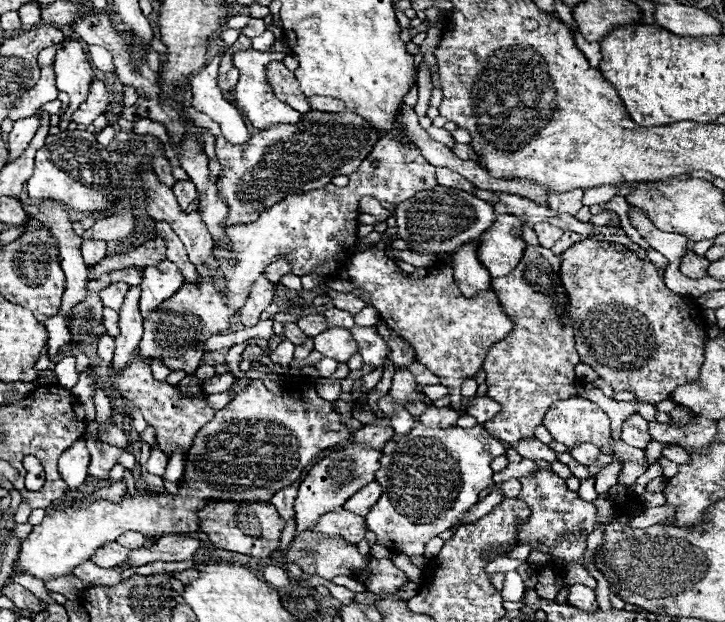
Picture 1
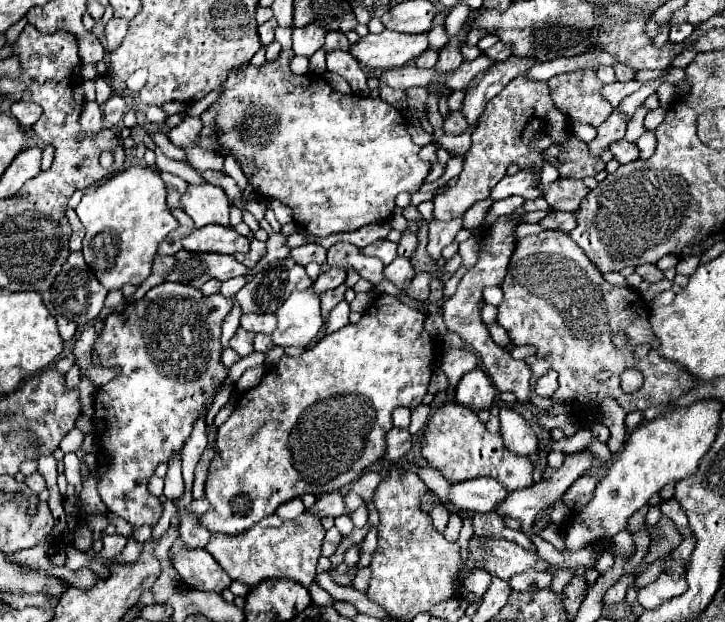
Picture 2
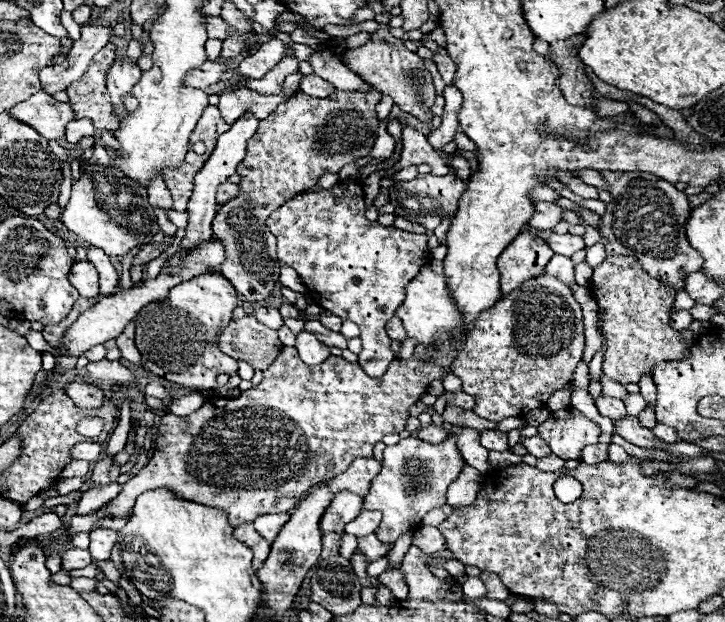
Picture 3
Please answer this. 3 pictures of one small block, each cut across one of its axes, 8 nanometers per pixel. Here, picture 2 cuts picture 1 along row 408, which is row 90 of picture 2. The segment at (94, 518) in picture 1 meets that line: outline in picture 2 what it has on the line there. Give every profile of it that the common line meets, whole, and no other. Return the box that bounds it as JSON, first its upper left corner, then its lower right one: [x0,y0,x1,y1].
[198,50,430,238]

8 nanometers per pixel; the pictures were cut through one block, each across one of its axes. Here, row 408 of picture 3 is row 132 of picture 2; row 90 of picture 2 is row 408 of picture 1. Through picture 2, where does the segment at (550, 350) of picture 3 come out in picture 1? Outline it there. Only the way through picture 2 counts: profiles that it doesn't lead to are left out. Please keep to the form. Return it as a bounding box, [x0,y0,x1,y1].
[482,246,578,440]

